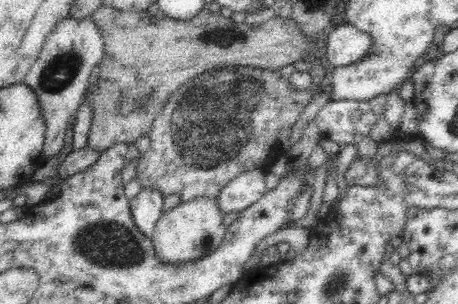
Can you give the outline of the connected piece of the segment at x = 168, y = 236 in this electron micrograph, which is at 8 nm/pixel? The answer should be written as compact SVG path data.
M199 198L179 203L170 211L162 214L155 225L151 236L151 247L155 257L161 263L180 265L196 261L213 252L222 242L226 234L223 227L223 215L217 207L218 199Z

